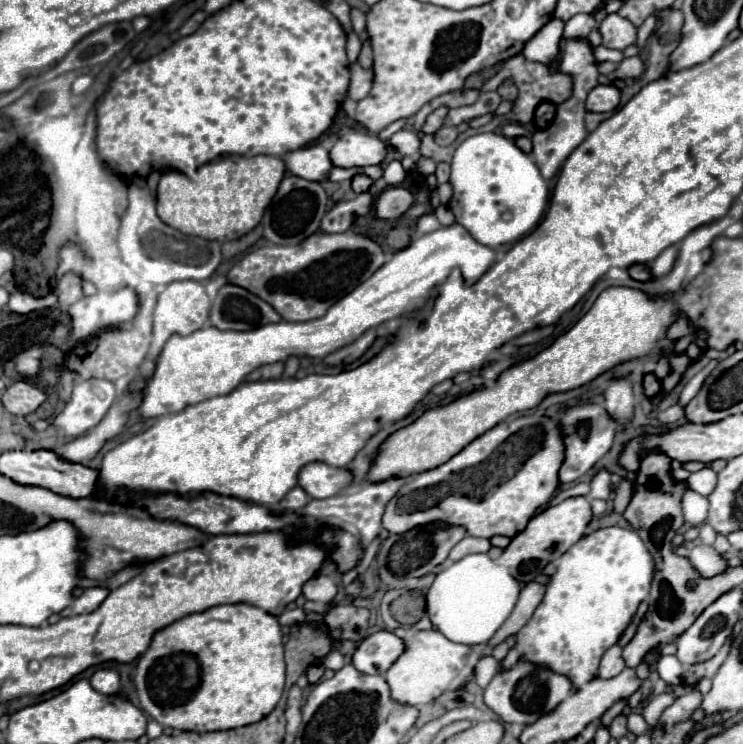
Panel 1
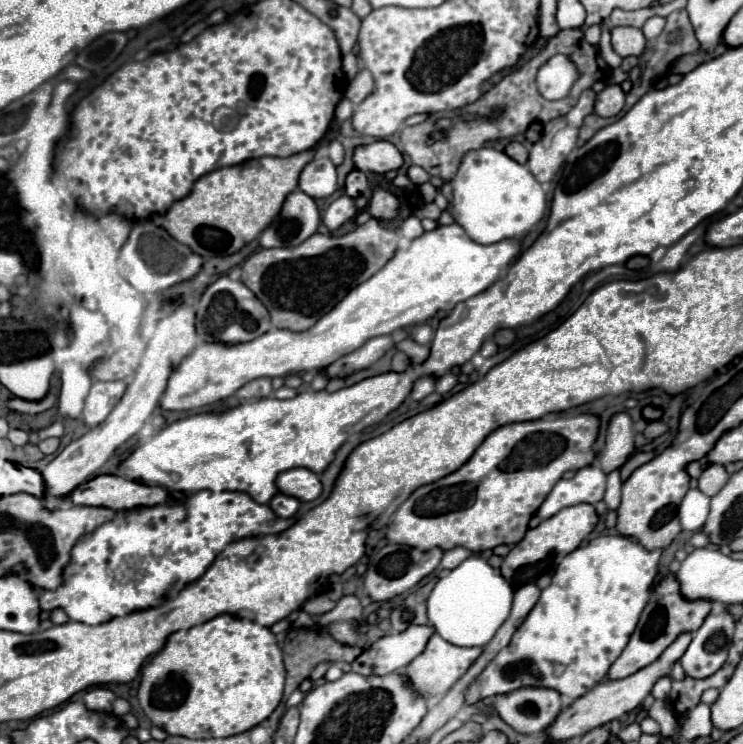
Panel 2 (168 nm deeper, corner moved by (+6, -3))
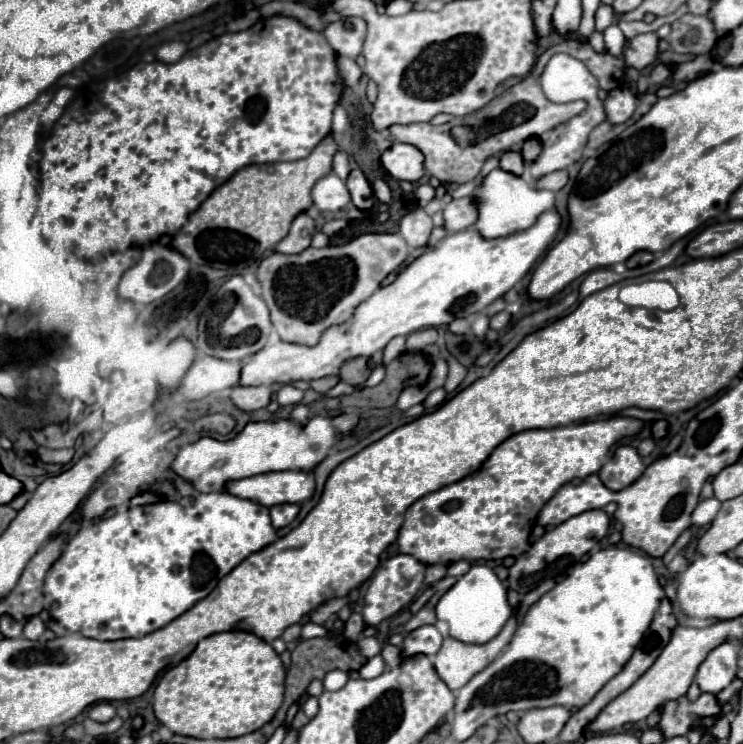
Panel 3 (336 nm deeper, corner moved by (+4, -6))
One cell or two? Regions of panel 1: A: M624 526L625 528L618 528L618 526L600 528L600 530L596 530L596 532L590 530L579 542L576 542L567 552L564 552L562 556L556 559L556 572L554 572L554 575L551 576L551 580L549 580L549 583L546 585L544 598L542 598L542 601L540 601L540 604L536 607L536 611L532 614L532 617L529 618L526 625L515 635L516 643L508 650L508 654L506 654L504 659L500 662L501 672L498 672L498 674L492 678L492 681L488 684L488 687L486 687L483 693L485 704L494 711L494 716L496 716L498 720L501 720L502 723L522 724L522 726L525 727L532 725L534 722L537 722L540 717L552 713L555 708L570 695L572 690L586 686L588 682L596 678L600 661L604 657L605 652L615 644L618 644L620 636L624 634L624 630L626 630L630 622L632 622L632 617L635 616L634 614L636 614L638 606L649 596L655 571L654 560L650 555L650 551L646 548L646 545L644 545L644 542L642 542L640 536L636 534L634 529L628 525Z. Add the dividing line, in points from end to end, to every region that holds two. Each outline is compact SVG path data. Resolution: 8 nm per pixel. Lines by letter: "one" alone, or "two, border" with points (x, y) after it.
A: two, border (501, 669), (509, 669), (520, 660), (529, 661), (561, 673), (574, 688)

